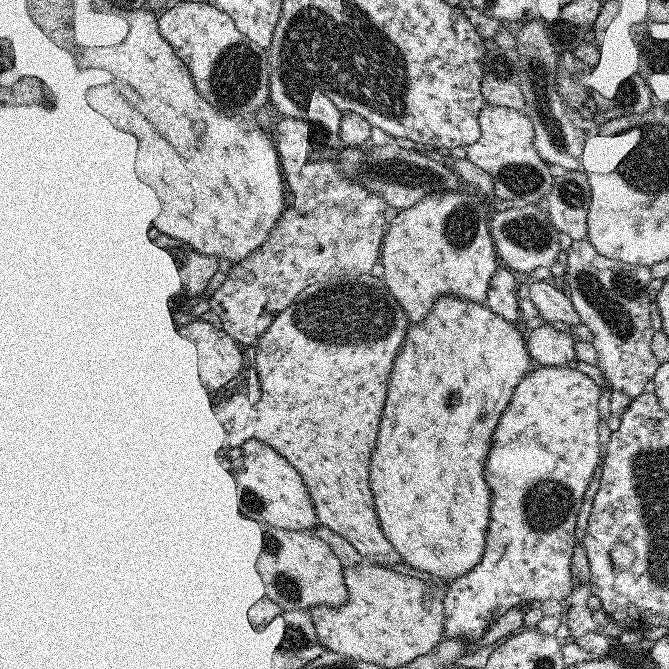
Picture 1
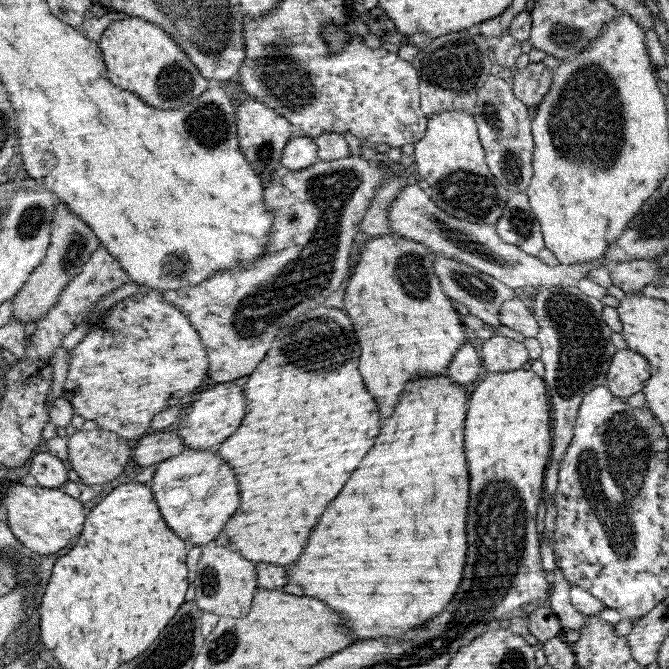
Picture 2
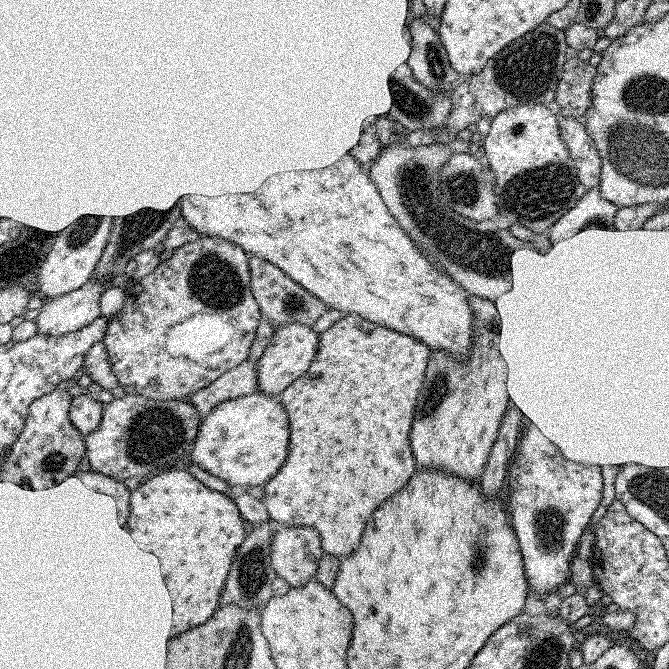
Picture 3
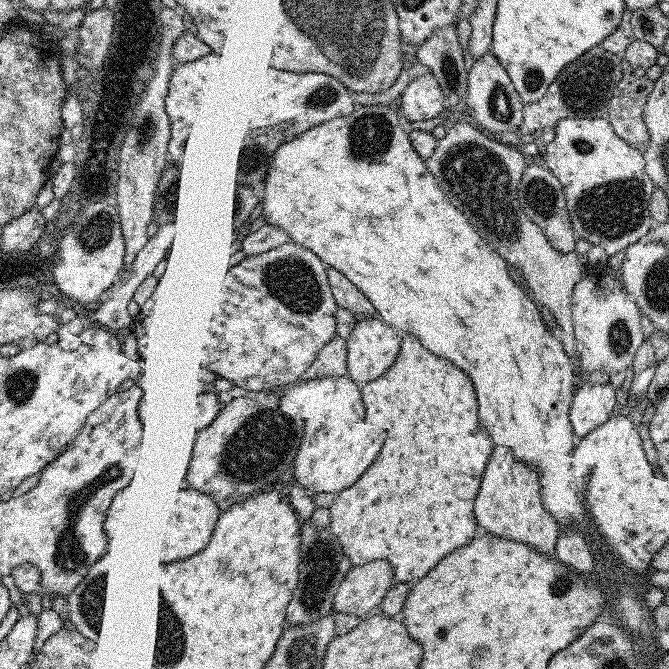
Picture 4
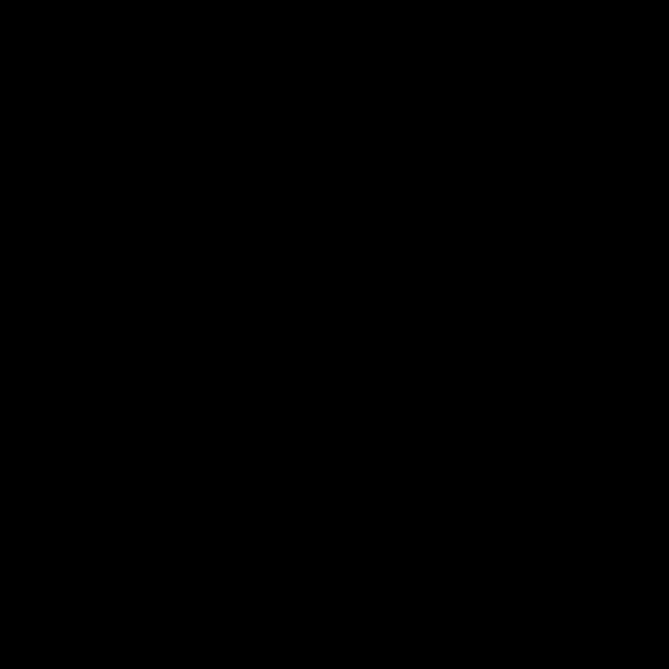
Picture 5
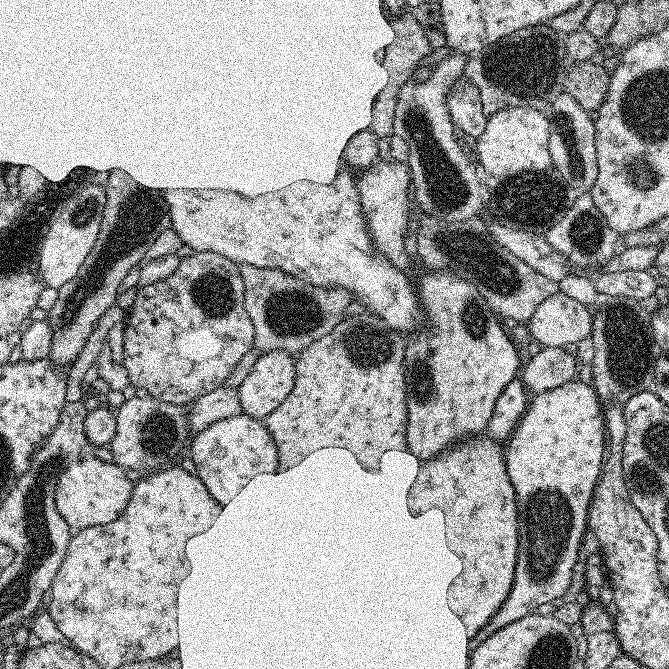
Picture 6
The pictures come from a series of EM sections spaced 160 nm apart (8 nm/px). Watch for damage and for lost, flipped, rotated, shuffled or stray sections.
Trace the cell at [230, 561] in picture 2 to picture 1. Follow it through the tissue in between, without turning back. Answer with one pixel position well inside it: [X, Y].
[290, 569]

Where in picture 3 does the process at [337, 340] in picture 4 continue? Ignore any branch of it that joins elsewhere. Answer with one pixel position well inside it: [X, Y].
[239, 381]

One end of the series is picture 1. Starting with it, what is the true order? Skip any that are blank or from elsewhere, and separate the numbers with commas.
1, 2, 6, 3, 4

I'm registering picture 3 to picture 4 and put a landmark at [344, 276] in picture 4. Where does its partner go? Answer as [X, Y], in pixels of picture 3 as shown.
[273, 265]

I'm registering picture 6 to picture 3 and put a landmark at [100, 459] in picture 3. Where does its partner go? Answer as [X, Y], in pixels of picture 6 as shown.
[116, 457]

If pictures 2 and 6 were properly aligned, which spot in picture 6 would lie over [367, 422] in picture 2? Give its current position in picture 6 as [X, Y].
[406, 431]

